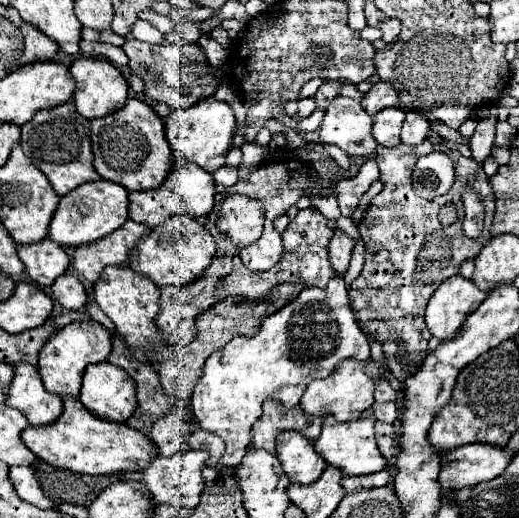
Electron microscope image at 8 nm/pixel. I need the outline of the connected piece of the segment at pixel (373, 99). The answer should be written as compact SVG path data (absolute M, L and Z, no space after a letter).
M378 81L368 93L364 93L362 97L362 107L368 111L370 117L376 117L376 113L380 109L386 109L386 107L392 107L398 103L398 97L396 97L396 91L390 83L386 81Z

